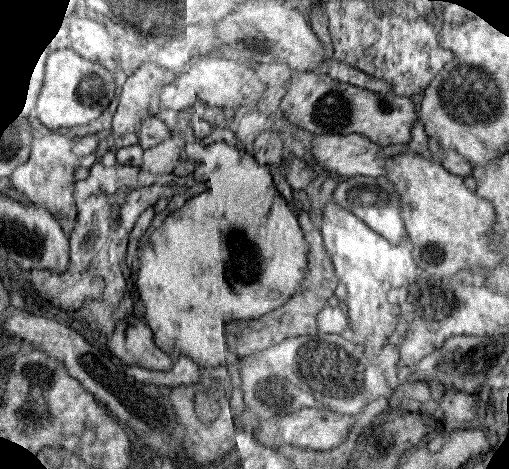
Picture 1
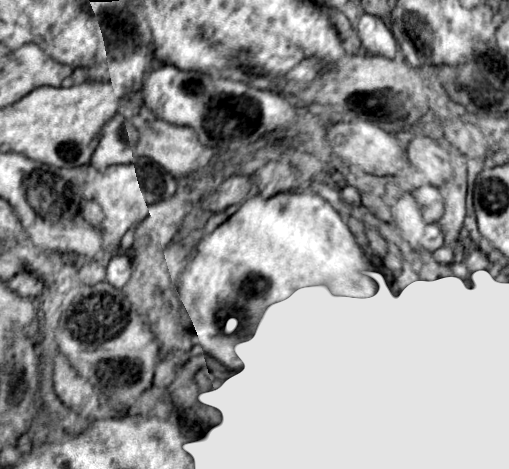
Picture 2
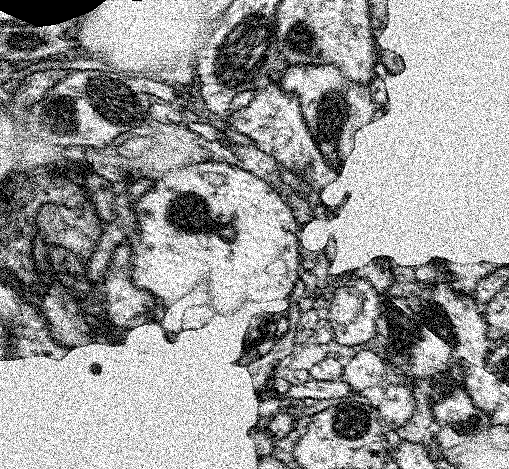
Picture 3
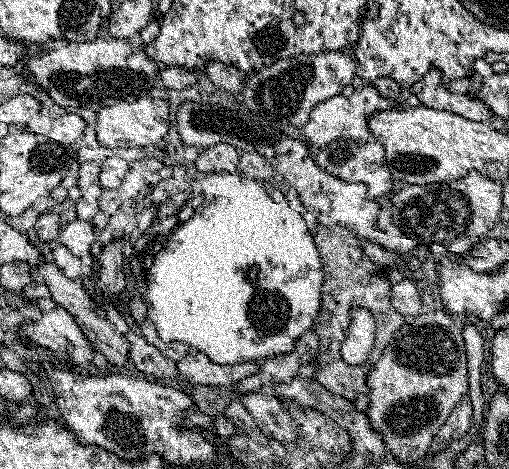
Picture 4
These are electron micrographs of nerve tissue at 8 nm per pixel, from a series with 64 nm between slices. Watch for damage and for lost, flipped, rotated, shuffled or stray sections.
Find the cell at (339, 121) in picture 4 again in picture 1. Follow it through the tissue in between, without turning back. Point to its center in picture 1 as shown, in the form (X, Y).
(348, 155)

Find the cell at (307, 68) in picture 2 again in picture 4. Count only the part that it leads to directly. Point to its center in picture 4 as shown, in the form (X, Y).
(228, 78)

